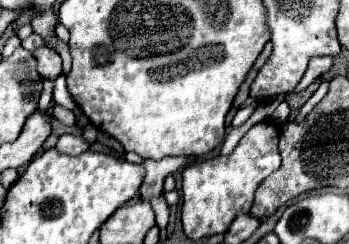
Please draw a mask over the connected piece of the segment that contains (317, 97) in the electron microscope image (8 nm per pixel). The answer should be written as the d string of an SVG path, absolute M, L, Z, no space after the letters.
M323 81L323 83L319 85L319 89L313 93L313 97L311 97L311 99L309 99L301 109L299 109L299 113L297 113L297 117L295 117L295 119L297 119L297 123L303 123L303 119L307 117L307 113L309 113L309 111L311 111L311 109L313 109L313 107L315 107L323 97L325 97L327 87L329 87L329 83L327 83L327 81Z

